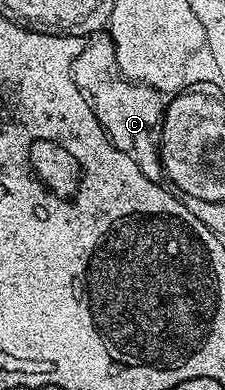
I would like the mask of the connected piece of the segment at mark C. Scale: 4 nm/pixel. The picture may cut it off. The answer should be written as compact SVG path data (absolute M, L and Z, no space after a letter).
M99 33L83 46L80 57L72 65L72 79L76 81L76 89L88 101L89 107L94 108L94 120L100 121L103 132L109 137L112 146L121 154L132 157L136 165L140 165L140 173L148 177L153 183L162 183L164 172L162 169L162 153L160 144L163 140L162 125L168 119L168 99L163 92L152 89L143 83L133 83L127 79L118 68L116 49L109 34Z

